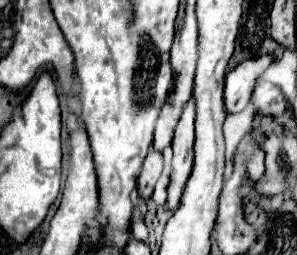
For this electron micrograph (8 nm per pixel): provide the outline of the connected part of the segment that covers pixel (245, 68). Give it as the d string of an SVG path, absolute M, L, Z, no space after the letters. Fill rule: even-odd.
M262 54L250 60L240 62L236 68L230 70L226 76L226 92L224 92L224 106L226 112L240 112L250 104L250 92L254 92L254 84L258 76L274 62L274 54Z

